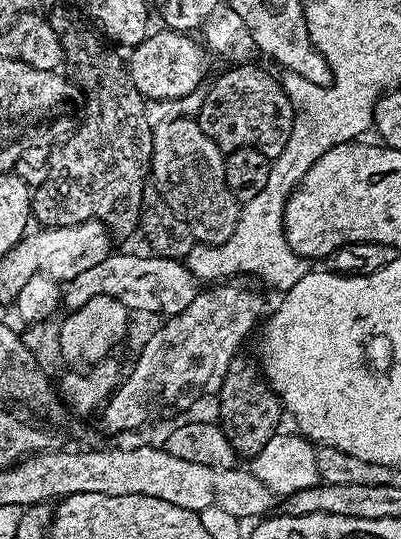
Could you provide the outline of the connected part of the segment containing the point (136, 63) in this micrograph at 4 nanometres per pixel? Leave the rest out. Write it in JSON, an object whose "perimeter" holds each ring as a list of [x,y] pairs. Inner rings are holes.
{"perimeter":[[[159,29],[156,35],[155,32],[148,34],[147,38],[130,52],[129,82],[147,101],[183,99],[186,95],[193,94],[198,89],[199,82],[207,75],[209,51],[200,40],[199,43],[195,37],[182,31]]]}

